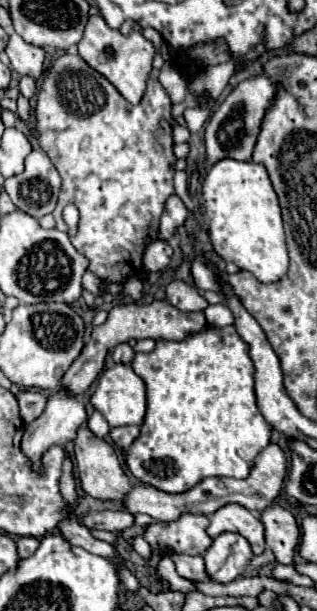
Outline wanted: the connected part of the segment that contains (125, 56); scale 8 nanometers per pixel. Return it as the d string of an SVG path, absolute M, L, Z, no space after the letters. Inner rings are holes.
M90 16L84 36L78 42L78 54L80 58L108 78L108 82L130 102L138 104L142 100L142 94L146 90L146 80L152 70L152 58L154 58L154 44L142 36L140 30L134 30L130 36L122 36L118 30L110 30L102 16Z

